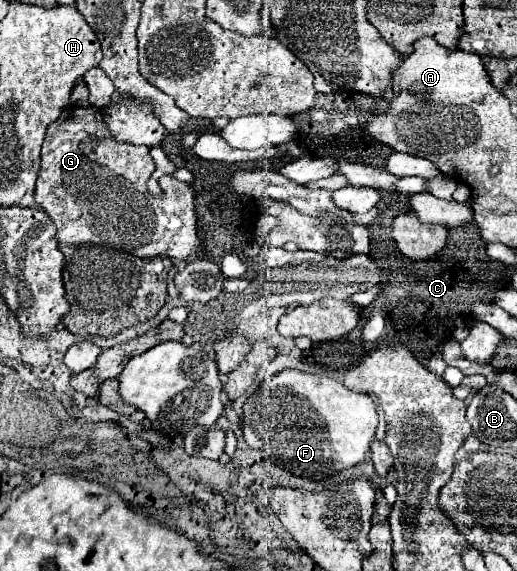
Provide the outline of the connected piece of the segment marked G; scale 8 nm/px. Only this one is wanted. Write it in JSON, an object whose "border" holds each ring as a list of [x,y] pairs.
{"border":[[[68,106],[58,120],[54,120],[48,130],[40,152],[40,174],[36,180],[34,200],[48,212],[56,230],[60,244],[104,244],[112,248],[122,248],[140,258],[168,256],[178,260],[196,258],[200,240],[196,236],[196,210],[192,188],[173,175],[159,178],[162,194],[152,196],[146,188],[150,174],[154,172],[154,160],[148,148],[138,148],[134,144],[116,142],[108,128],[104,126],[104,114],[96,108]]]}

